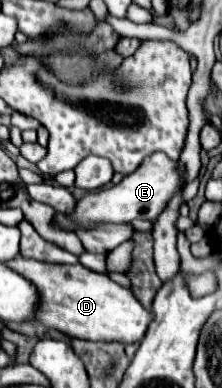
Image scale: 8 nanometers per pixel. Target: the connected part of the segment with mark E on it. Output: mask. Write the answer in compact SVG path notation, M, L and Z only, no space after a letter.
M161 153L149 155L149 159L145 159L145 165L123 177L119 185L99 189L95 193L85 193L67 215L55 213L55 225L65 231L77 233L79 229L93 229L101 223L131 223L135 219L153 221L157 219L157 215L161 215L161 207L165 207L169 195L173 195L177 187L181 187L181 175L177 175L177 161L171 161Z

